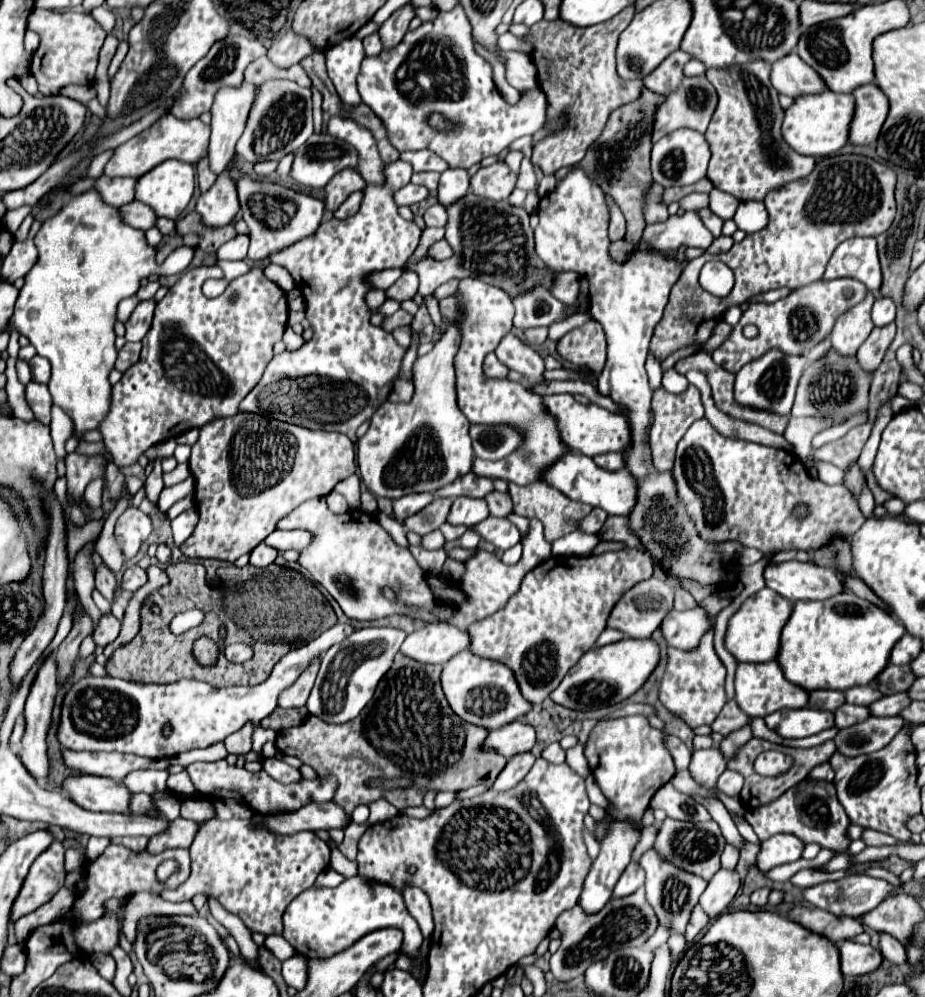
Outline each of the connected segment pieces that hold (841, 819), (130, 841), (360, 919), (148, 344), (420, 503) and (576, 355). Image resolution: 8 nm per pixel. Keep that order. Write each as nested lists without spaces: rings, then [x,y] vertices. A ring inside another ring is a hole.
[[[806,779],[782,793],[776,801],[758,807],[758,811],[748,811],[746,821],[752,825],[760,841],[762,837],[772,837],[776,833],[792,833],[804,843],[818,843],[820,847],[834,851],[844,851],[850,843],[844,835],[850,821],[846,819],[846,813],[836,799],[834,785],[828,781]]]
[[[124,837],[124,839],[114,839],[112,843],[120,843],[132,851],[142,851],[146,847],[146,839],[142,837]]]
[[[344,879],[342,885],[328,889],[328,887],[310,887],[300,895],[298,895],[288,905],[288,909],[284,911],[284,939],[304,957],[332,957],[340,951],[344,951],[346,947],[350,947],[352,943],[356,943],[360,937],[364,937],[368,931],[372,929],[382,929],[382,927],[398,927],[404,931],[404,943],[402,943],[402,953],[412,959],[414,967],[411,975],[418,981],[422,979],[422,969],[426,965],[426,959],[422,957],[420,949],[422,949],[422,933],[418,929],[418,923],[414,923],[414,917],[406,911],[406,905],[402,901],[400,891],[396,891],[394,887],[386,885],[386,883],[374,883],[372,879]]]
[[[218,265],[190,267],[170,287],[166,297],[156,303],[154,321],[142,339],[138,363],[134,363],[112,387],[112,407],[106,419],[100,423],[100,433],[108,453],[112,455],[112,461],[118,467],[136,463],[148,447],[178,437],[192,427],[202,427],[214,417],[236,415],[240,401],[252,387],[256,387],[266,365],[270,363],[274,343],[282,339],[288,321],[286,293],[276,283],[268,281],[260,269],[250,269],[246,275],[232,279],[226,291],[216,299],[208,299],[202,293],[202,283],[210,277],[220,279],[224,273]]]
[[[414,493],[414,495],[404,495],[402,499],[394,499],[392,507],[394,507],[394,517],[398,521],[404,521],[406,517],[418,513],[420,509],[426,507],[426,503],[432,501],[430,493]]]
[[[588,321],[582,327],[566,333],[558,341],[556,349],[562,359],[578,367],[588,367],[596,375],[606,363],[606,337],[596,321]]]

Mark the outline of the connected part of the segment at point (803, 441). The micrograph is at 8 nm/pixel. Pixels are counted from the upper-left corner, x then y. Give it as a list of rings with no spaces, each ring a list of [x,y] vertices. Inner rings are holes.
[[[792,417],[784,431],[784,439],[794,447],[794,453],[800,459],[806,459],[812,453],[812,445],[810,445],[812,437],[818,435],[826,427],[830,427],[828,419],[806,419],[806,417],[796,419],[796,417]]]

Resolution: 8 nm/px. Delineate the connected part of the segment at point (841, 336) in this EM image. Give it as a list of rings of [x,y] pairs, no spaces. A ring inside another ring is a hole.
[[[866,293],[866,299],[858,303],[858,307],[850,307],[850,311],[844,311],[830,333],[832,347],[842,355],[856,355],[858,347],[866,341],[870,335],[874,323],[870,319],[870,311],[874,305],[874,295]]]

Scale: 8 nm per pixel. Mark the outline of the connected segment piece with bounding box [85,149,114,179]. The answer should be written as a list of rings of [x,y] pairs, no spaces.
[[[114,149],[107,150],[100,155],[96,156],[86,172],[85,178],[99,178],[103,174],[104,166],[109,161],[114,153]]]

